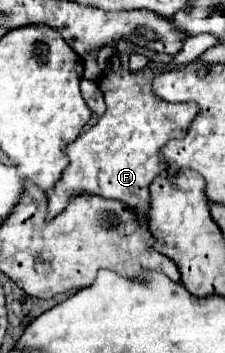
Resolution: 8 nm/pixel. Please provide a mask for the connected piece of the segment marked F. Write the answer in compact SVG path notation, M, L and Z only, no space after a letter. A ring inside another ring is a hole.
M114 54L108 62L100 80L100 90L106 100L106 112L98 122L74 142L66 146L70 164L66 166L58 186L48 194L48 214L46 222L54 220L74 196L94 194L110 200L124 202L142 226L148 224L150 210L150 184L154 178L166 174L166 166L160 160L160 148L172 138L184 138L186 130L198 114L198 106L170 104L152 96L150 82L156 76L152 70L144 68L140 72L128 70L128 54Z

